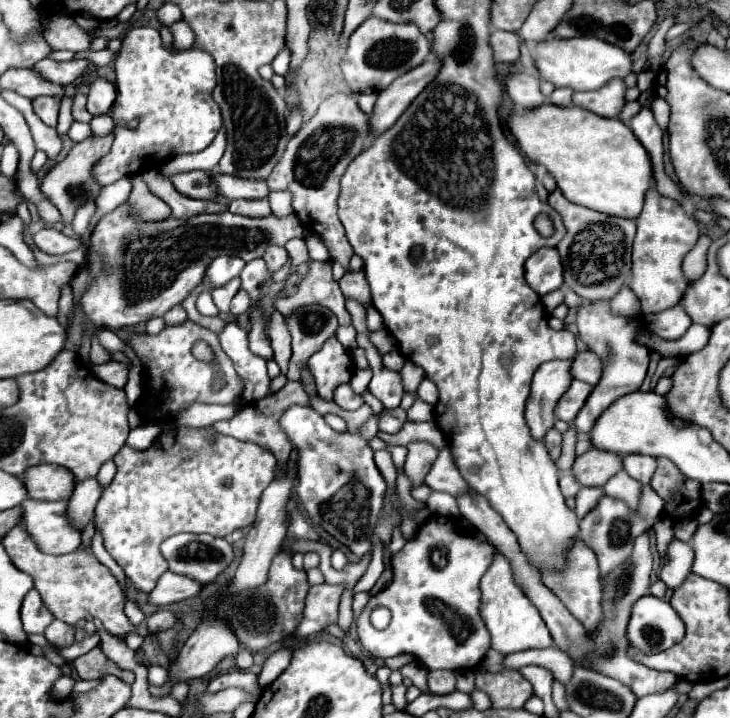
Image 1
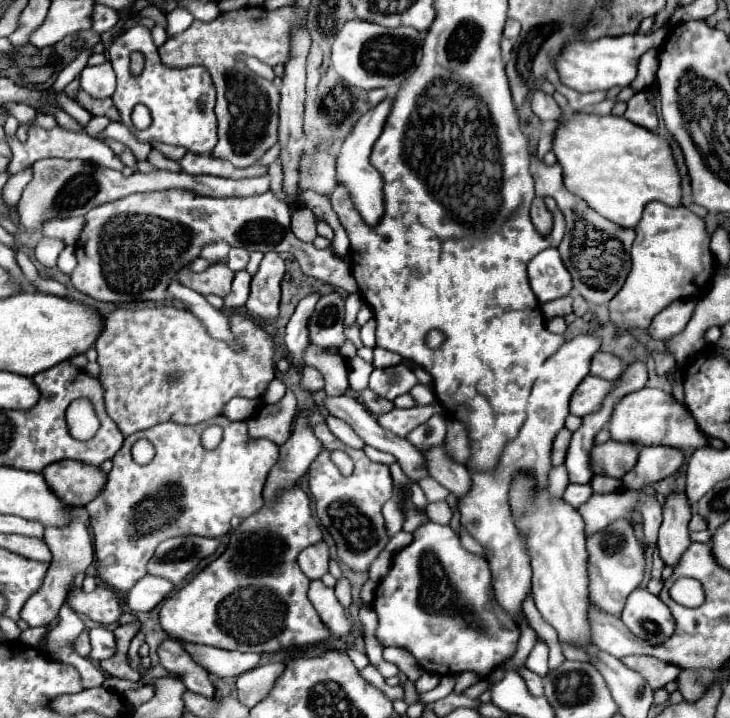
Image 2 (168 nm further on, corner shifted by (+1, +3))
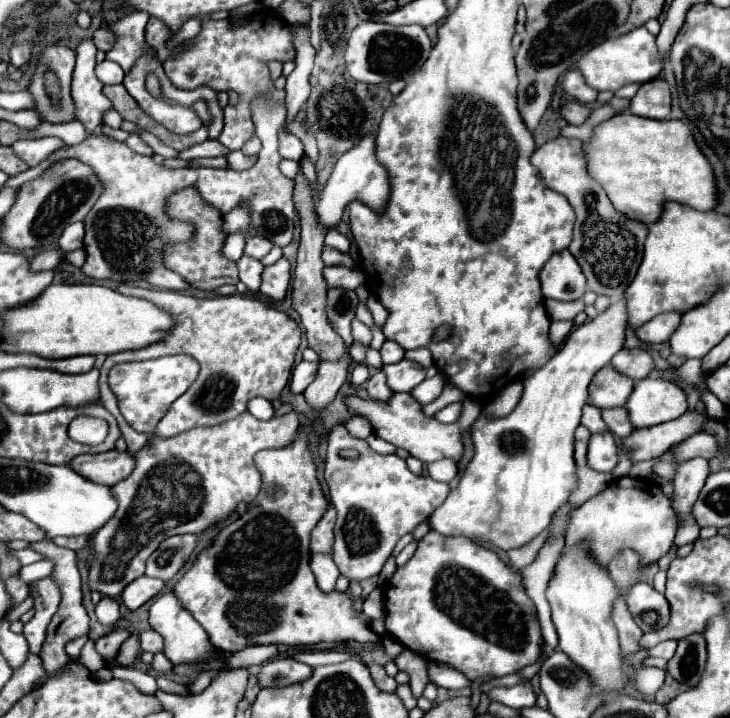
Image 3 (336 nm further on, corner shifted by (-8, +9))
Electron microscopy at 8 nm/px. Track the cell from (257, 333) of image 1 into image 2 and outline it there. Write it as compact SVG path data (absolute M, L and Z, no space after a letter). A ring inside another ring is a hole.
M266 252L260 262L258 272L252 276L250 298L246 302L246 310L270 320L278 316L280 302L280 282L284 276L284 260L276 252Z

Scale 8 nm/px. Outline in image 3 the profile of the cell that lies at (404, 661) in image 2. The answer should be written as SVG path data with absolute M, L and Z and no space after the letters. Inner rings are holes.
M405 648L399 656L395 656L393 662L397 664L399 670L405 670L409 674L409 684L411 684L413 696L419 698L423 694L425 684L429 682L429 678L427 678L429 662L423 656L419 656L417 652L409 650L409 648Z

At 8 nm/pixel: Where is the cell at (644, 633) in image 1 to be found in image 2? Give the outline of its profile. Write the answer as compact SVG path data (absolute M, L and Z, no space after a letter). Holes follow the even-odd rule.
M636 588L628 596L622 610L622 622L634 636L650 644L662 644L674 632L674 618L668 606L644 588Z

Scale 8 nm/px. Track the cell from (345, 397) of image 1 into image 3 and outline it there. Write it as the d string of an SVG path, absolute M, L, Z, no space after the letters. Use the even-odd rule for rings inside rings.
M299 170L299 174L293 178L293 182L295 182L293 202L295 202L295 212L297 212L299 224L301 224L301 244L299 244L297 266L295 266L295 280L293 280L293 294L291 294L293 308L301 316L309 348L315 350L321 360L337 362L337 360L341 360L347 354L347 346L345 346L343 338L339 338L339 334L333 332L333 328L327 322L327 314L325 314L327 290L325 290L325 282L323 282L323 274L321 274L323 272L321 250L323 250L323 242L325 242L325 226L315 216L315 202L311 200L309 182L307 182L303 170Z

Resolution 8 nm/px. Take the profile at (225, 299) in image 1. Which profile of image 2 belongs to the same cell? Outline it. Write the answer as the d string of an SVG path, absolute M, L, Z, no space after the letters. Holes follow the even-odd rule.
M190 264L178 272L178 282L186 284L188 288L194 288L194 292L208 296L208 294L216 294L216 296L226 296L230 292L230 284L234 278L234 272L230 268L208 268L204 272L192 272Z

